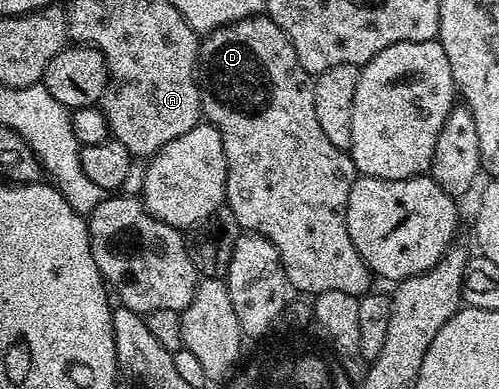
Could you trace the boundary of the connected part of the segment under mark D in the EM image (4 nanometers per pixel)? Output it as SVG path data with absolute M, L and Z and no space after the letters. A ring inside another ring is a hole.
M258 16L256 18L244 18L238 22L233 22L229 26L220 26L218 30L208 31L200 39L199 42L199 85L201 88L201 113L204 121L210 122L215 128L219 128L219 136L223 136L223 152L227 152L227 188L225 189L225 205L231 208L231 212L235 212L235 220L240 224L242 231L250 234L262 234L267 240L271 240L271 244L275 244L275 248L279 252L279 260L285 269L285 275L289 281L290 287L294 291L302 290L308 296L316 296L323 292L347 292L348 294L362 295L370 293L369 278L371 279L371 271L369 266L363 260L363 256L359 256L359 252L355 248L355 244L351 244L351 232L347 232L347 196L351 196L351 188L353 182L359 177L353 159L348 153L339 148L335 148L335 144L331 144L331 140L327 140L327 135L323 132L319 120L315 116L315 92L313 91L313 78L299 64L299 60L295 56L295 48L291 44L291 40L275 25L273 19L268 16Z

